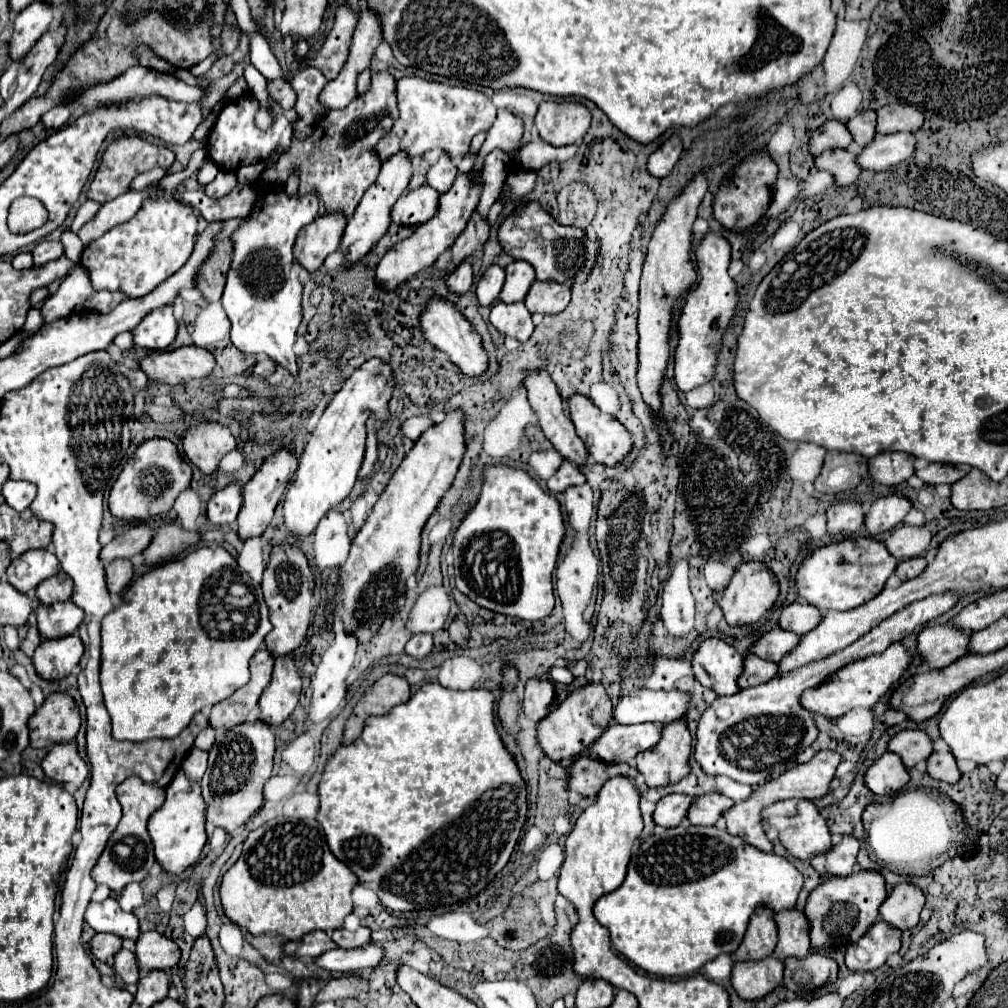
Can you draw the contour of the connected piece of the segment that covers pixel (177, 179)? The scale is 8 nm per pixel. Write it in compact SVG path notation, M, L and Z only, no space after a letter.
M206 150L195 151L188 168L180 173L166 174L161 179L160 187L164 192L158 200L146 202L134 218L114 226L102 238L84 248L80 266L88 272L94 290L122 292L128 298L140 298L152 292L158 284L162 284L168 276L172 276L186 264L194 248L198 218L192 206L174 200L172 192L182 180L197 173L208 160Z

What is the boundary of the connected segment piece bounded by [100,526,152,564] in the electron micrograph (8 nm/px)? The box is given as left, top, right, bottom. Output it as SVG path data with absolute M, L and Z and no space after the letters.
M132 526L118 534L110 544L106 544L100 550L100 560L104 564L110 564L116 558L132 558L134 554L142 552L152 538L152 530L148 526Z

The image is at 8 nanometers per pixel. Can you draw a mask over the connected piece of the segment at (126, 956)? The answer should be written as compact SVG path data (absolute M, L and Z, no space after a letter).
M122 948L122 950L114 956L114 972L116 972L126 984L136 984L136 982L138 982L138 964L136 964L134 952Z

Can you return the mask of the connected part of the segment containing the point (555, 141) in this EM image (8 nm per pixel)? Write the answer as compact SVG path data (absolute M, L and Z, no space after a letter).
M542 102L536 114L536 128L544 142L552 146L568 146L584 138L590 120L592 116L588 108L578 102Z

